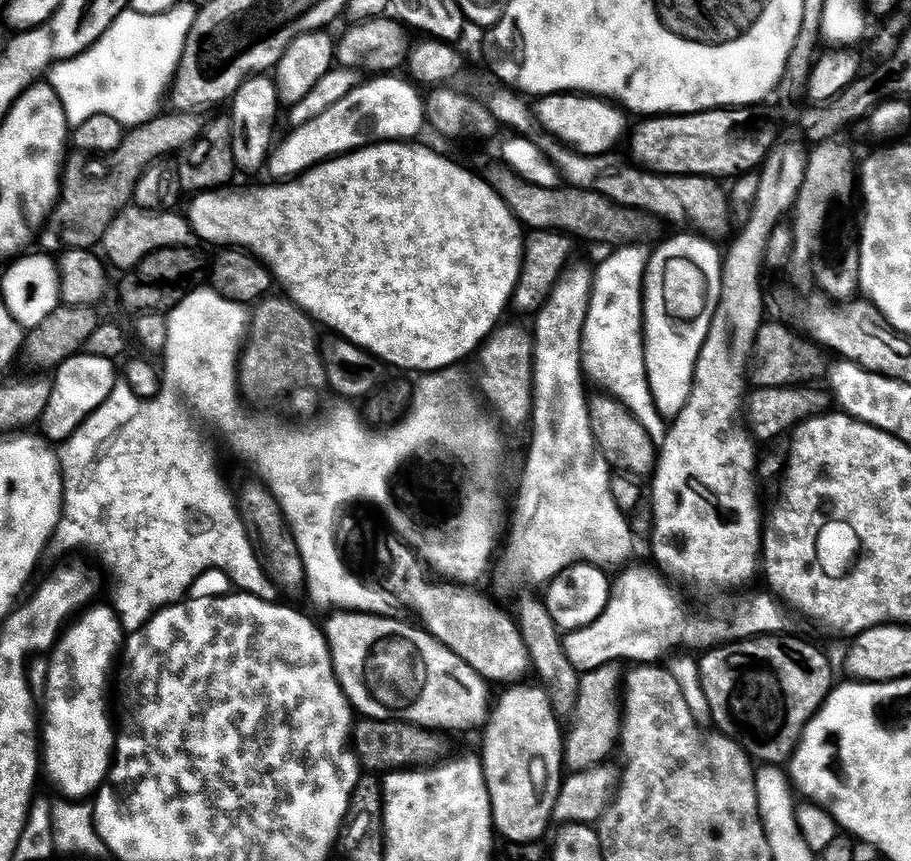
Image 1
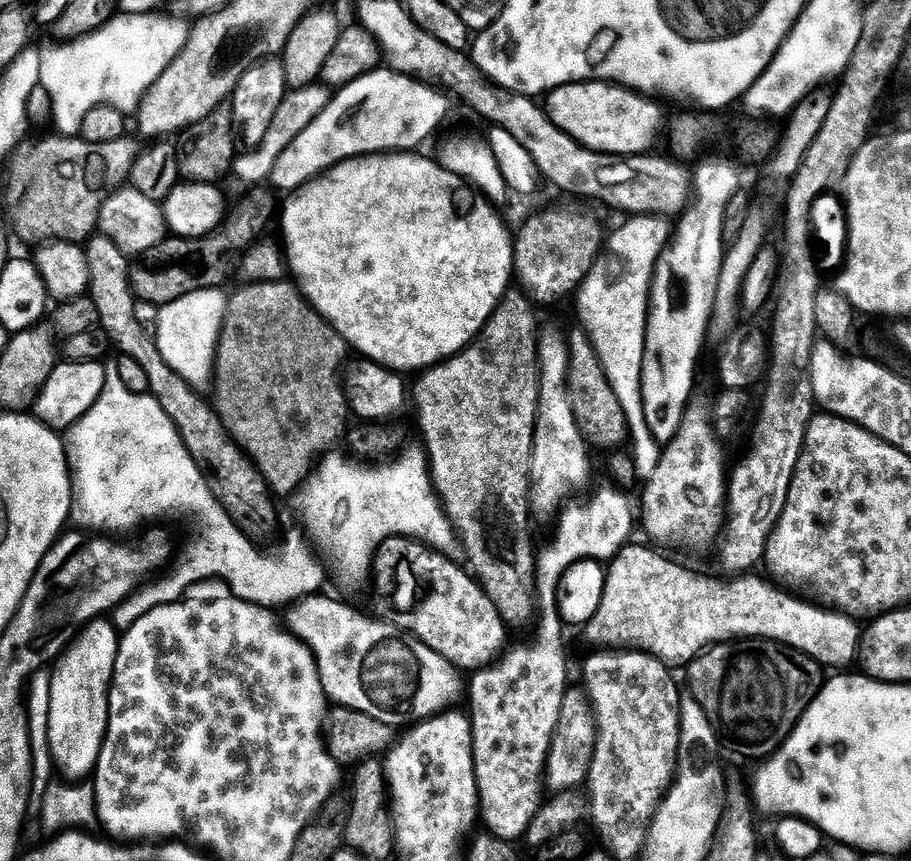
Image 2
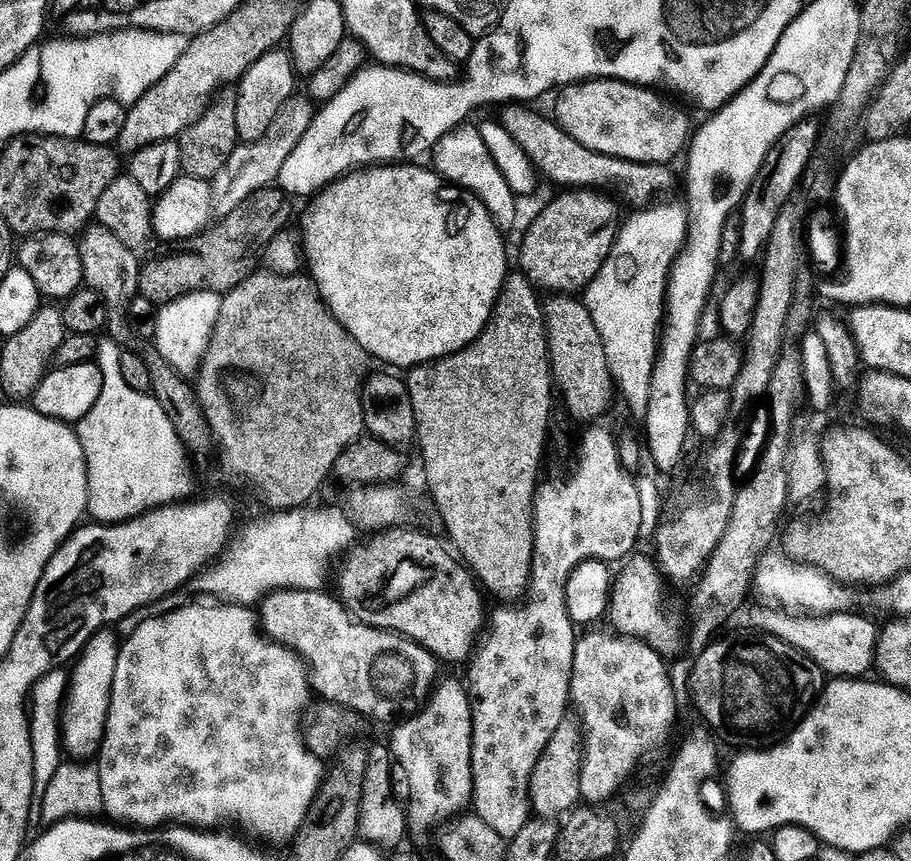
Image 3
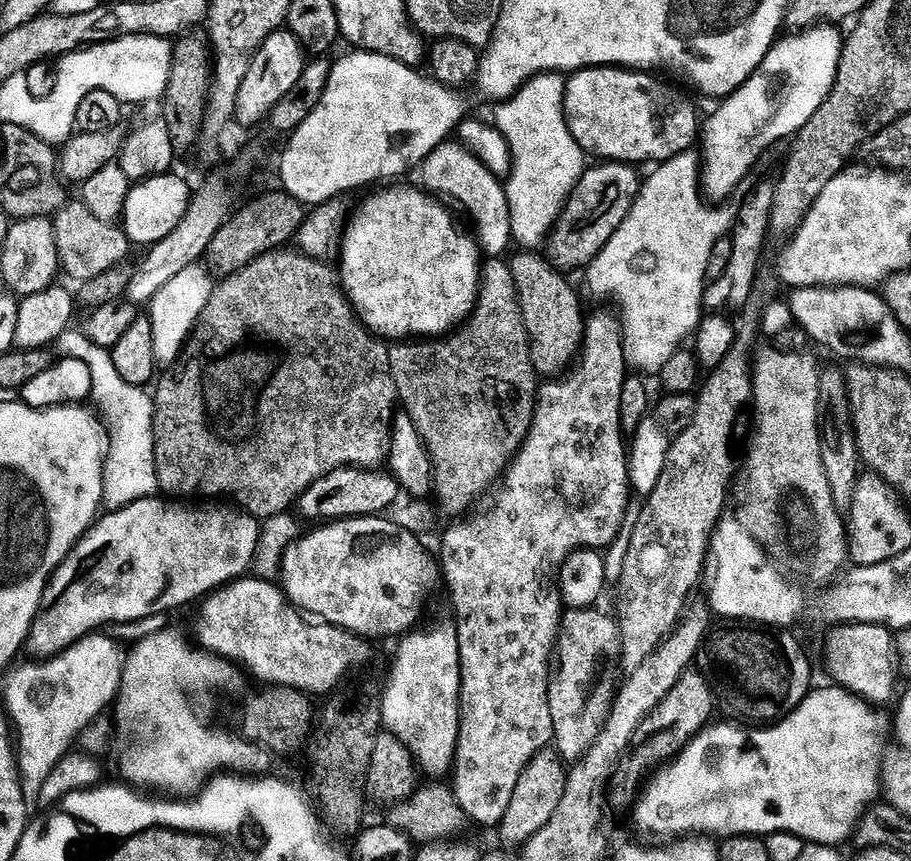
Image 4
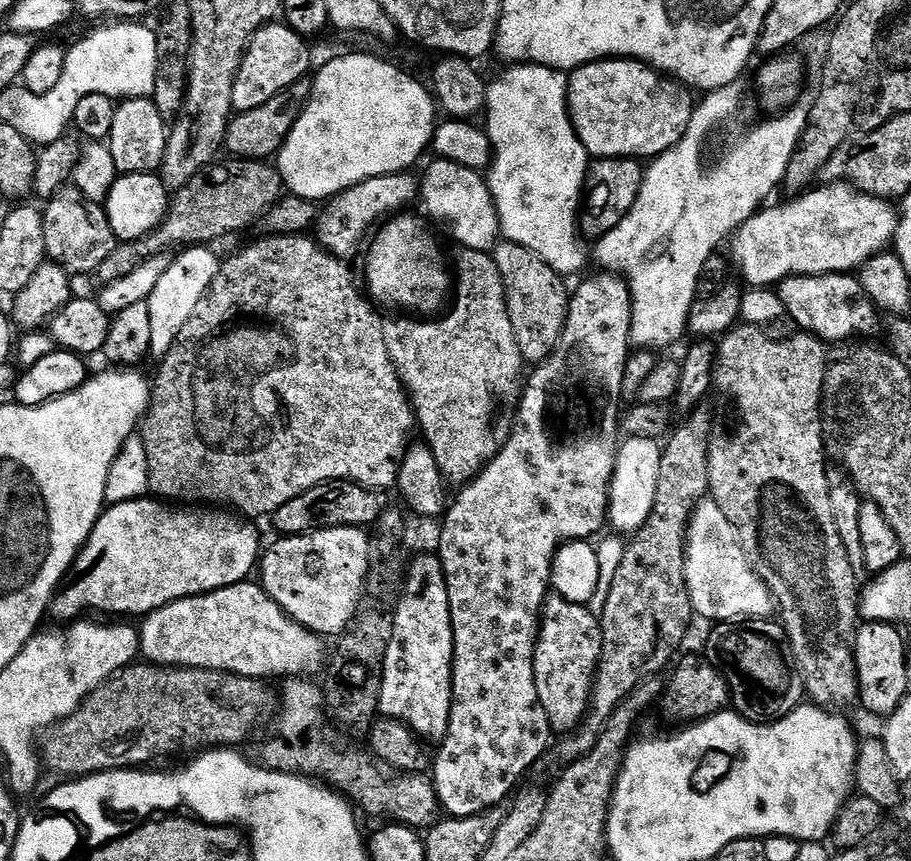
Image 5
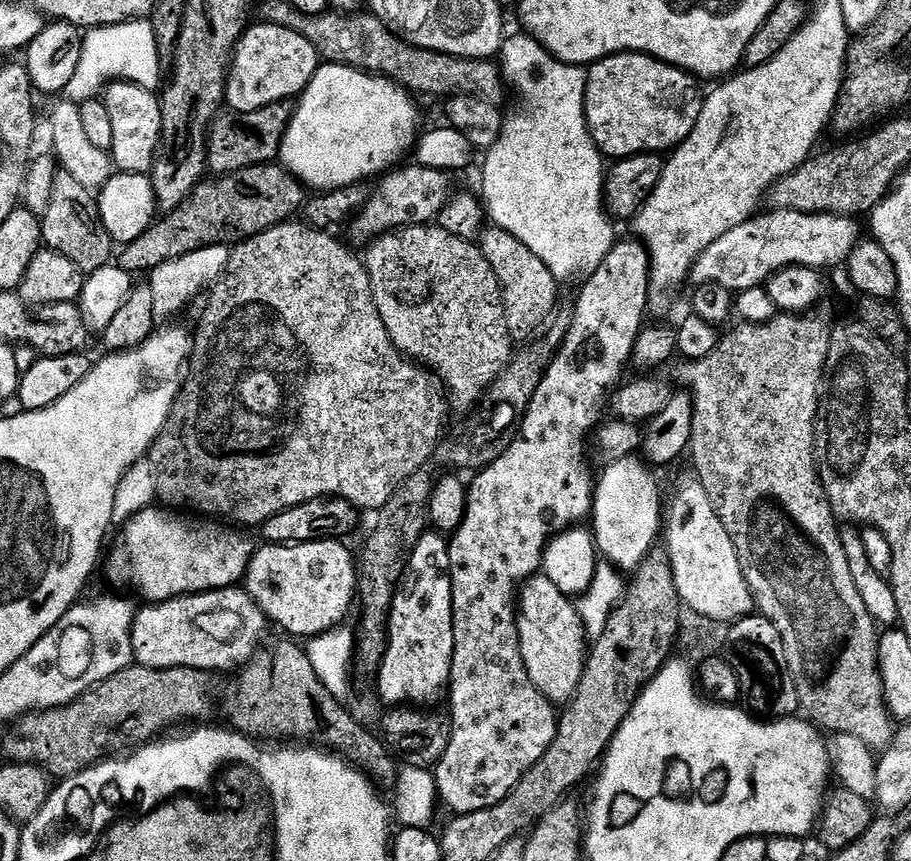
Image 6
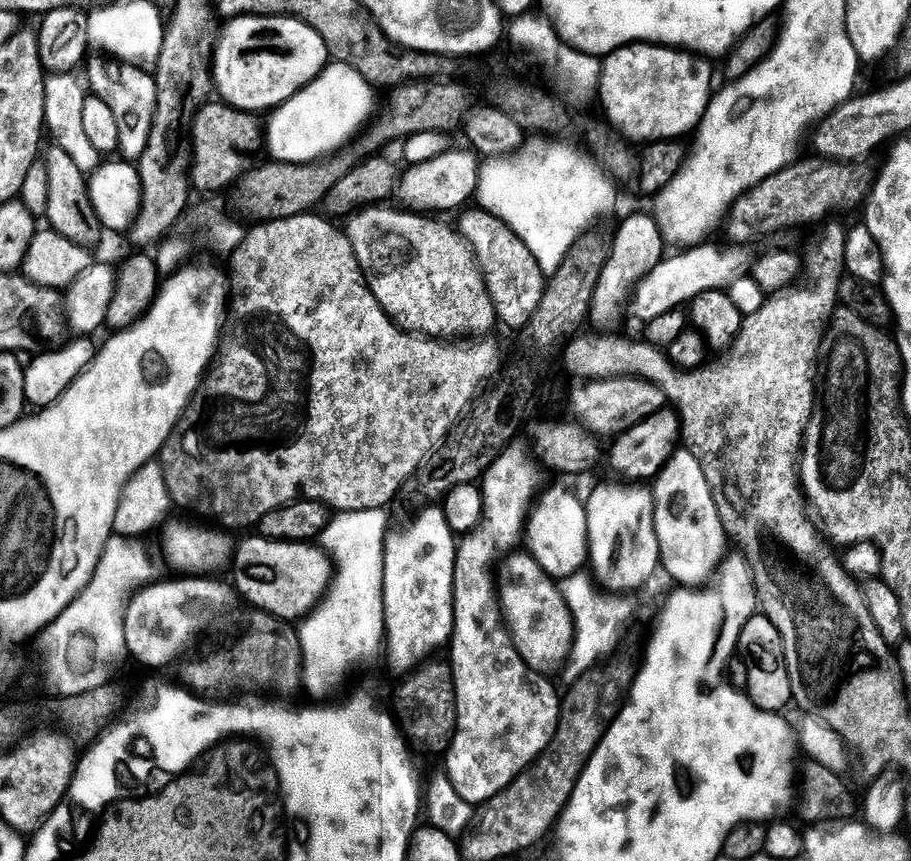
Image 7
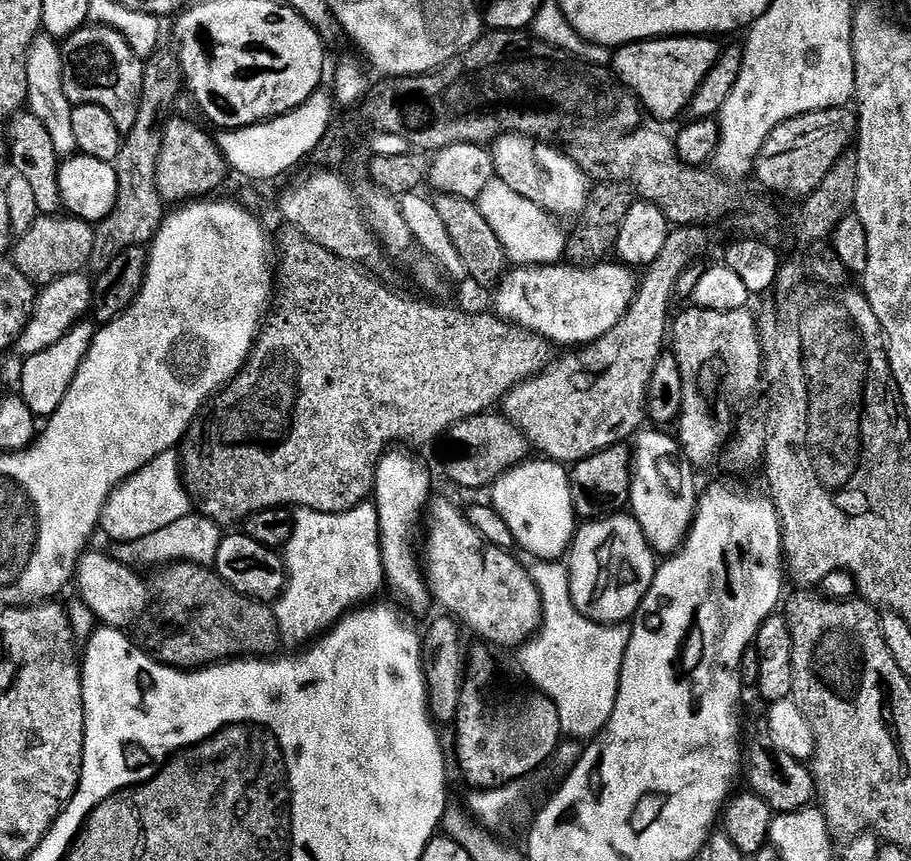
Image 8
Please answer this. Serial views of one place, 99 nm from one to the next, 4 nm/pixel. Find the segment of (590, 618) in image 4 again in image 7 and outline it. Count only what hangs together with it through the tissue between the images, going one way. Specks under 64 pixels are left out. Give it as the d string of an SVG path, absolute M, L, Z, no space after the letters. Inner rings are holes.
M513 551L503 560L500 574L498 568L498 601L508 633L520 657L535 671L547 673L548 668L563 665L571 655L572 639L576 636L572 611L564 601L561 585L541 564L534 563L527 551Z

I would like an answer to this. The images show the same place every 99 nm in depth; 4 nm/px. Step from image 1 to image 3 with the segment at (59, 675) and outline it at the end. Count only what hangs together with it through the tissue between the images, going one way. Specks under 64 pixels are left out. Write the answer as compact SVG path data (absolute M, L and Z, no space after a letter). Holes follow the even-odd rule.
M101 630L87 637L84 653L76 664L76 669L70 672L70 687L66 693L66 699L62 705L62 748L72 758L92 758L99 753L100 744L104 741L104 731L108 721L108 710L112 687L114 686L114 670L118 666L118 654L120 653L121 641L116 640L112 630Z

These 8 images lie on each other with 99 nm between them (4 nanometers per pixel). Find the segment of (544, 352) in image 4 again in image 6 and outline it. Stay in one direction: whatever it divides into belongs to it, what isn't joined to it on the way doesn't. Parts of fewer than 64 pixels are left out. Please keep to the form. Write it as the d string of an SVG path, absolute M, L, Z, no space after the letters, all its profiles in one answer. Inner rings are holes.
M488 226L481 231L478 237L480 249L484 252L486 262L494 270L494 274L500 280L500 296L504 300L504 316L508 319L508 327L512 330L516 328L532 328L535 324L540 324L556 308L556 288L558 281L554 274L514 234L495 226Z

